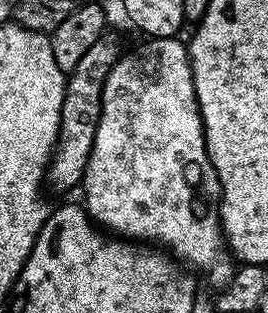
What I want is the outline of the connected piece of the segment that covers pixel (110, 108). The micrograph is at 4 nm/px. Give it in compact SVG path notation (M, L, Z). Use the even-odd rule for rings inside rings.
M180 37L175 38L149 38L142 46L137 46L133 51L122 53L116 64L111 68L107 80L103 84L103 100L101 101L101 115L99 116L99 128L95 132L95 144L91 148L91 160L85 169L83 179L83 191L85 199L83 205L86 214L102 231L113 236L120 236L125 240L136 240L141 244L156 244L164 248L174 259L186 262L194 266L199 273L205 274L207 281L213 288L226 286L233 276L235 259L229 253L225 241L225 231L221 229L221 181L216 168L211 164L207 144L205 143L205 129L201 119L201 109L195 96L195 80L189 63L189 48Z

